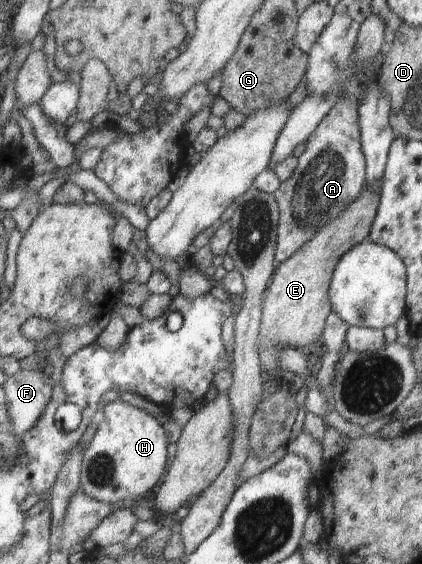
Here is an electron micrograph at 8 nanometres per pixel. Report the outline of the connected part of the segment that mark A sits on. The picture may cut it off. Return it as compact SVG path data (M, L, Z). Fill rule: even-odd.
M341 98L328 116L318 124L306 140L306 148L297 158L290 180L279 183L274 198L279 210L275 264L288 260L300 250L318 228L334 220L348 204L352 204L365 186L365 158L362 152L358 105L354 98Z

